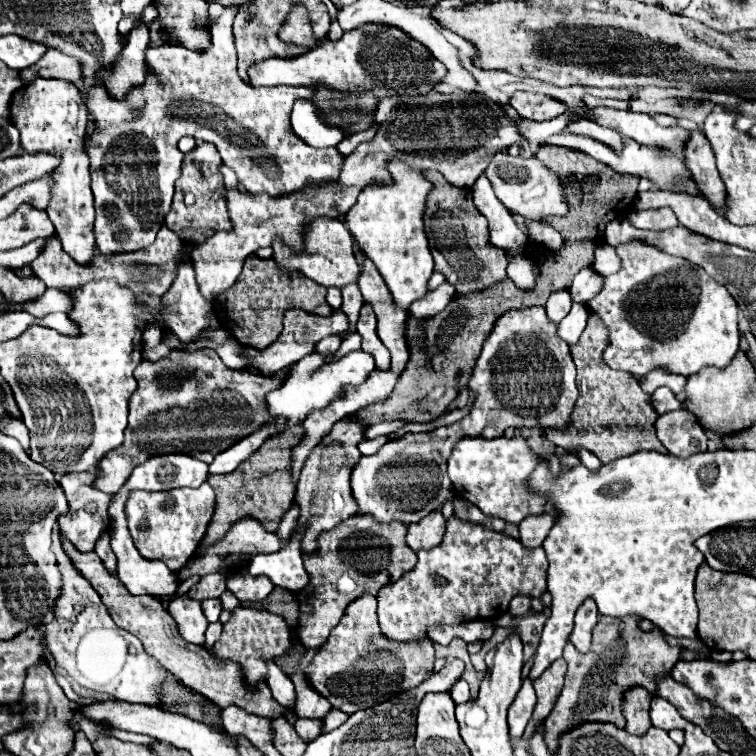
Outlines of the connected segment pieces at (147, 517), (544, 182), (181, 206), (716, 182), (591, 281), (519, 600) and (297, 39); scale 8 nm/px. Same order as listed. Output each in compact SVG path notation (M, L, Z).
M202 484L200 488L176 488L168 492L132 490L126 500L128 530L138 552L150 560L164 560L172 572L178 572L194 556L212 514L214 490L210 484Z
M502 150L492 156L492 162L488 164L484 174L496 190L498 200L502 200L512 212L522 214L524 218L542 220L544 216L564 216L568 212L568 202L558 182L558 176L536 158L514 158Z
M198 144L184 156L186 158L182 162L182 176L176 180L176 192L172 208L166 216L166 226L176 232L182 242L194 242L198 246L218 230L230 230L232 224L226 208L224 180L220 172L222 160L214 144Z
M692 132L690 142L686 144L686 166L692 172L694 180L700 184L700 190L708 202L722 212L724 206L724 184L720 180L716 160L712 156L712 148L704 134Z
M586 268L576 274L572 288L570 288L570 294L572 294L574 302L586 304L592 296L598 294L600 288L602 288L602 276L598 272L594 272L592 268Z
M516 596L516 598L512 598L510 608L508 608L508 612L512 616L524 616L528 610L530 610L530 596Z
M296 6L292 8L292 12L286 18L284 28L280 30L280 38L286 42L294 42L294 44L302 44L312 48L312 28L310 28L310 20L308 20L308 12L304 6Z

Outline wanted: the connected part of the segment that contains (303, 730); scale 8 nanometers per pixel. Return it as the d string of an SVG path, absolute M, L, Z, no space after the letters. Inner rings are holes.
M300 718L300 720L296 720L294 728L304 742L312 742L314 738L318 738L322 734L322 720L314 722L314 720L308 720L308 718Z

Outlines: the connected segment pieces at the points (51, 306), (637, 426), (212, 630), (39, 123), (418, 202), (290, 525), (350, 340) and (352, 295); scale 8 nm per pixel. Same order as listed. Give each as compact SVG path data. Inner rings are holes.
M48 288L38 300L26 302L26 304L16 304L14 308L16 310L26 310L26 312L42 318L42 316L46 316L50 312L70 314L72 312L72 302L70 302L70 296L66 296L64 292L54 290L54 288Z
M590 314L588 326L582 332L578 344L570 348L574 364L578 368L576 384L580 390L576 408L572 412L572 420L566 428L546 428L546 438L552 444L566 450L566 430L576 428L576 430L580 430L580 434L578 434L578 440L574 440L574 444L586 446L590 452L594 452L600 458L602 464L612 462L622 456L630 456L640 450L656 450L660 454L670 454L664 448L664 444L660 444L660 440L654 432L654 422L656 422L658 414L650 403L650 395L638 386L638 380L632 374L616 372L604 364L602 350L606 348L606 340L608 340L606 326L600 322L598 316ZM632 384L634 384L634 388L632 388ZM618 400L634 400L634 414L630 414L630 418L628 418L628 412L624 408L620 408ZM603 410L604 412L602 412Z
M212 622L210 626L208 626L208 630L206 630L206 648L212 648L214 646L214 642L220 638L220 632L222 632L222 624L220 622Z
M38 78L34 84L28 84L20 90L16 90L16 96L12 96L10 104L10 118L12 124L20 130L20 146L24 152L56 152L60 156L60 164L56 172L52 172L54 184L52 184L52 200L48 202L48 216L56 228L56 234L62 242L62 248L80 264L88 264L96 250L96 240L92 232L94 224L94 200L90 190L90 156L86 152L86 132L88 132L88 106L82 98L82 92L74 86L74 82L68 80L44 80Z
M392 162L388 166L394 178L392 186L366 186L358 202L346 214L346 228L360 244L362 252L376 264L380 276L384 278L394 304L408 312L406 320L406 338L416 340L420 348L424 348L424 324L426 318L416 318L410 314L410 304L428 294L428 280L434 274L434 260L428 246L428 238L424 234L424 200L430 192L432 184L424 178L422 172L402 166L400 162Z
M292 502L292 508L288 508L288 512L280 518L280 524L278 524L274 534L280 540L288 540L296 528L296 524L298 524L298 516L300 516L300 506L296 502Z
M356 331L354 333L348 334L346 338L347 339L342 341L337 352L332 355L333 357L328 358L328 362L332 362L332 360L338 360L338 358L342 358L342 356L345 356L348 352L359 350L361 348L362 339Z
M356 284L346 286L346 288L342 290L342 298L344 298L344 302L342 302L342 310L344 310L344 312L346 312L346 316L350 318L350 328L348 328L348 332L354 332L354 330L356 330L358 312L360 312L360 308L362 308L364 300L362 300L360 290L358 290L358 286L356 286Z

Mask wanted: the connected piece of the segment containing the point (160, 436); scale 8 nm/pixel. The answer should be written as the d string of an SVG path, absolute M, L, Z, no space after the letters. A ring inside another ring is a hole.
M212 348L196 352L172 350L158 362L142 360L134 378L138 388L130 400L124 442L100 462L96 488L108 494L118 492L132 470L150 456L184 452L210 464L212 456L230 448L240 436L252 434L252 430L270 420L264 396L282 384L280 378L264 378L256 370L228 368ZM198 368L202 368L202 372L196 372ZM214 406L218 406L218 414L214 412Z

